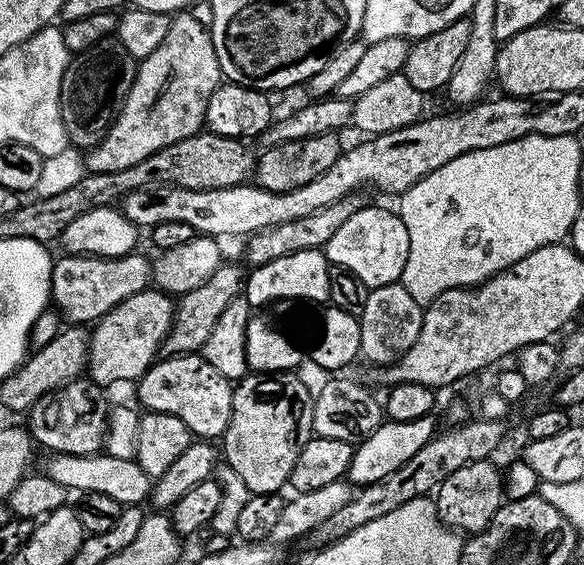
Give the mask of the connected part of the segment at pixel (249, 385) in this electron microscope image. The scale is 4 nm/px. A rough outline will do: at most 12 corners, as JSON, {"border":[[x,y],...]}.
{"border":[[292,371],[232,390],[223,460],[249,494],[280,493],[313,436]]}

